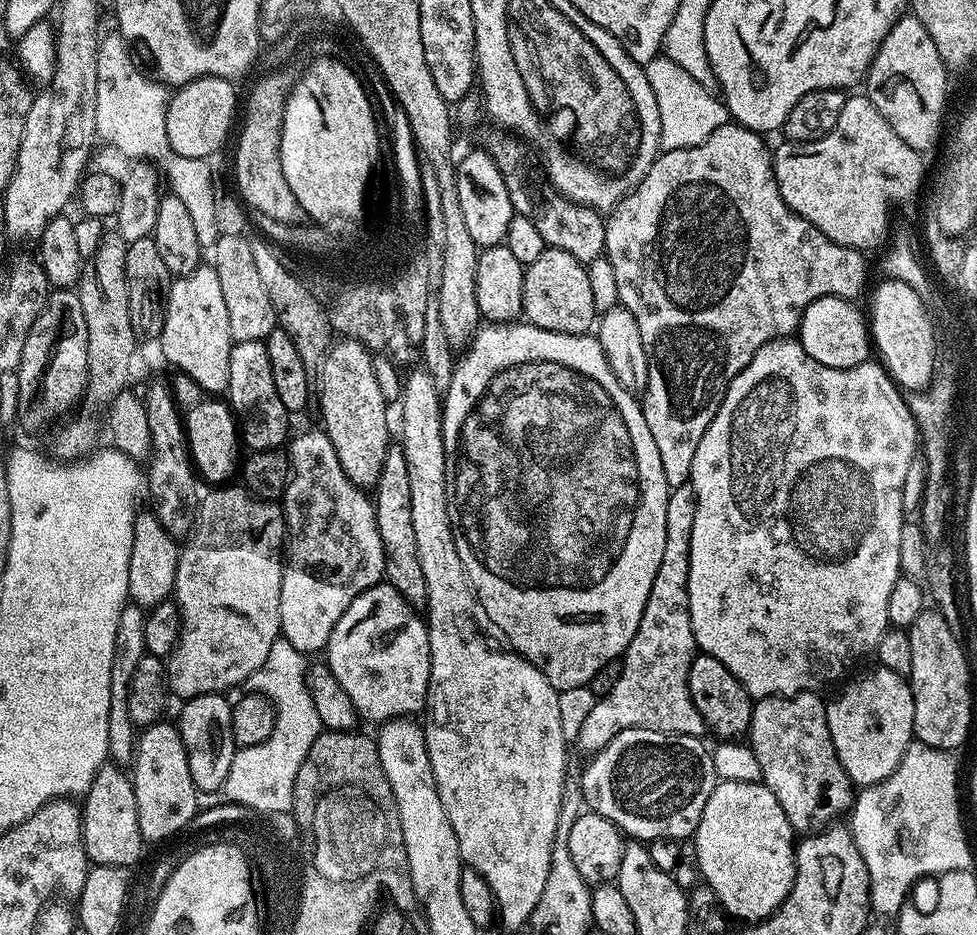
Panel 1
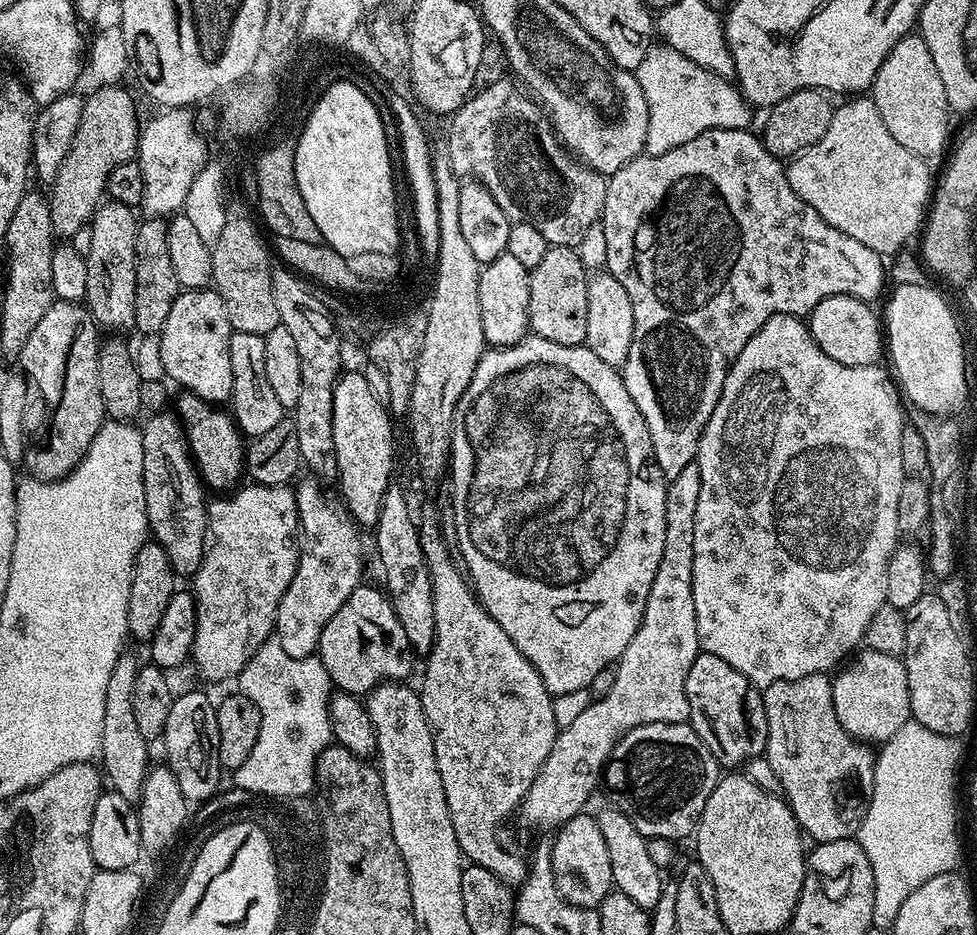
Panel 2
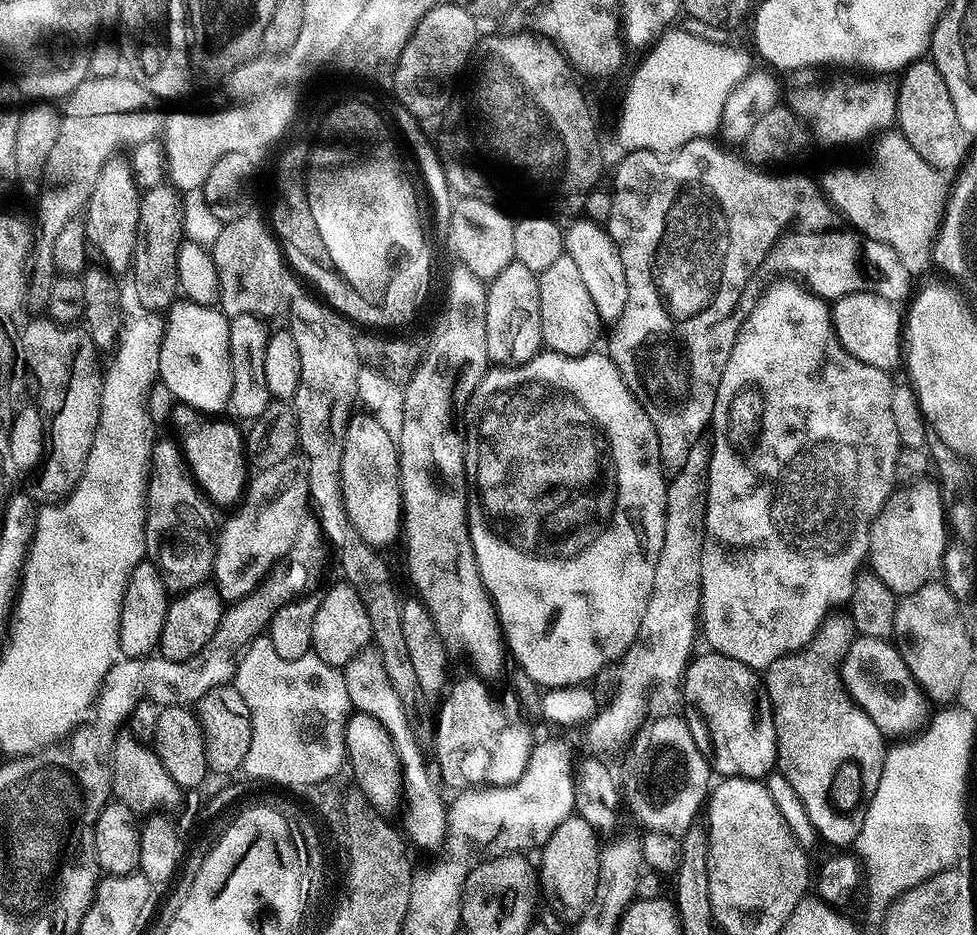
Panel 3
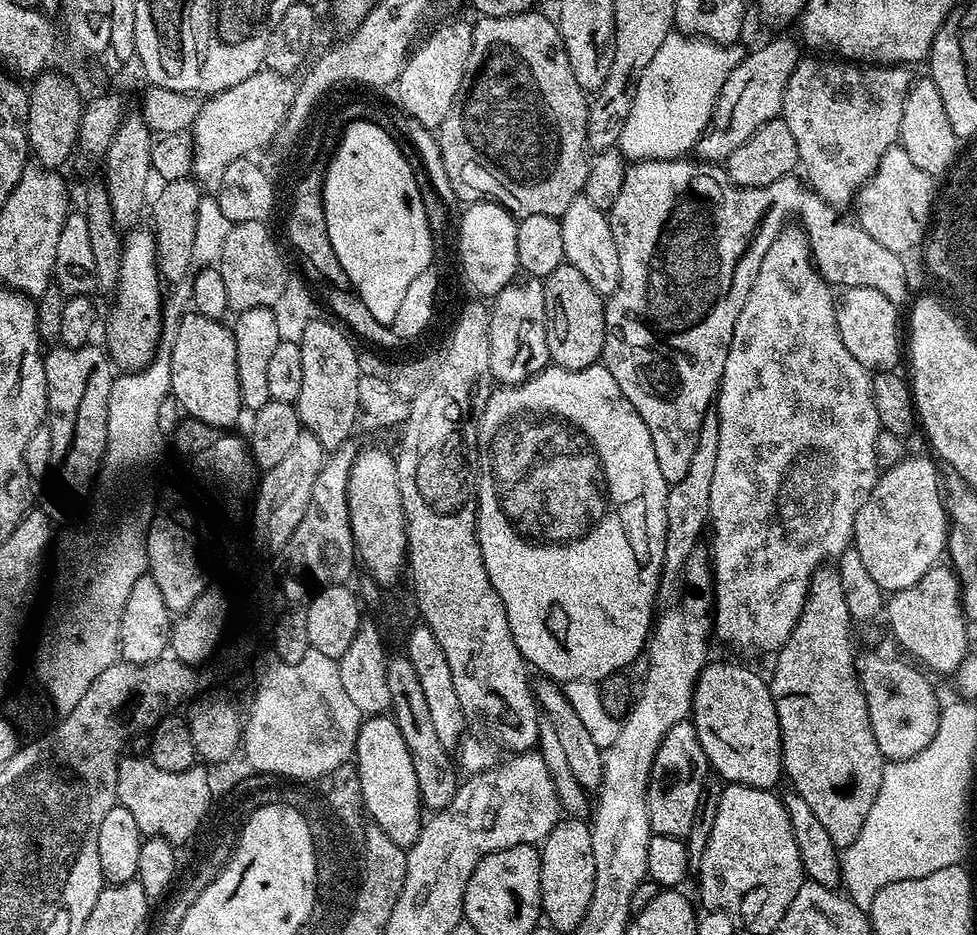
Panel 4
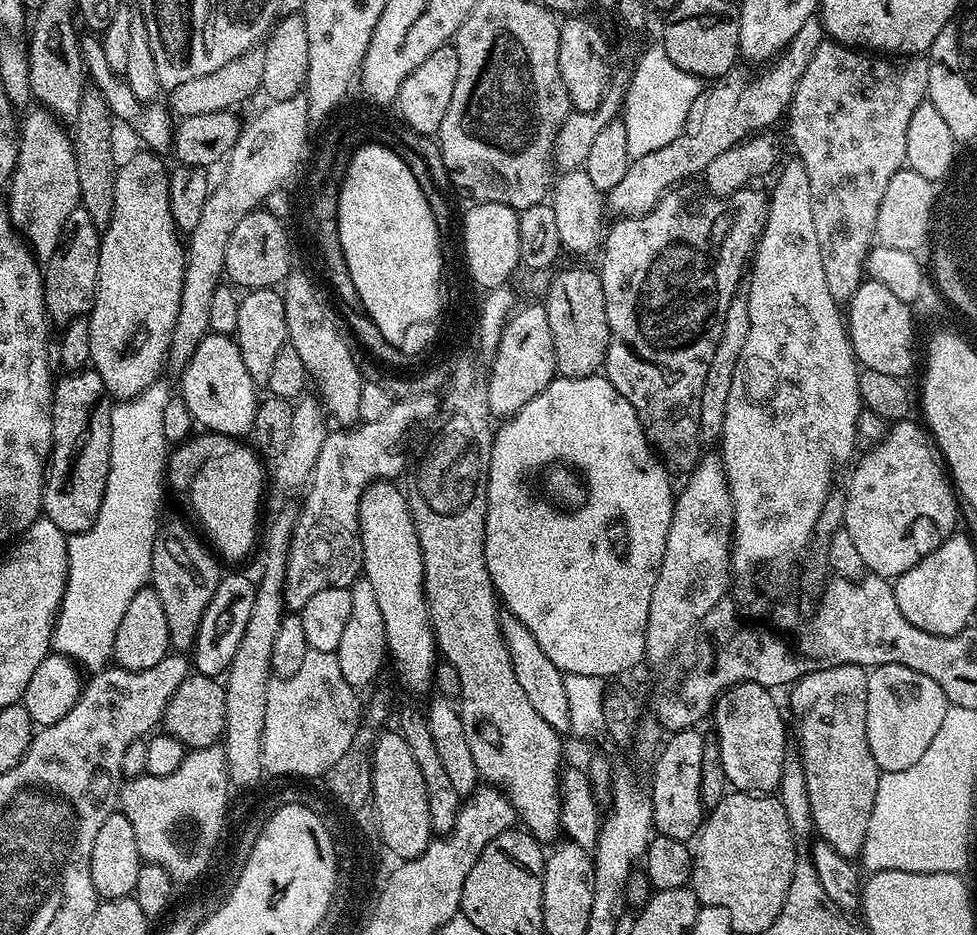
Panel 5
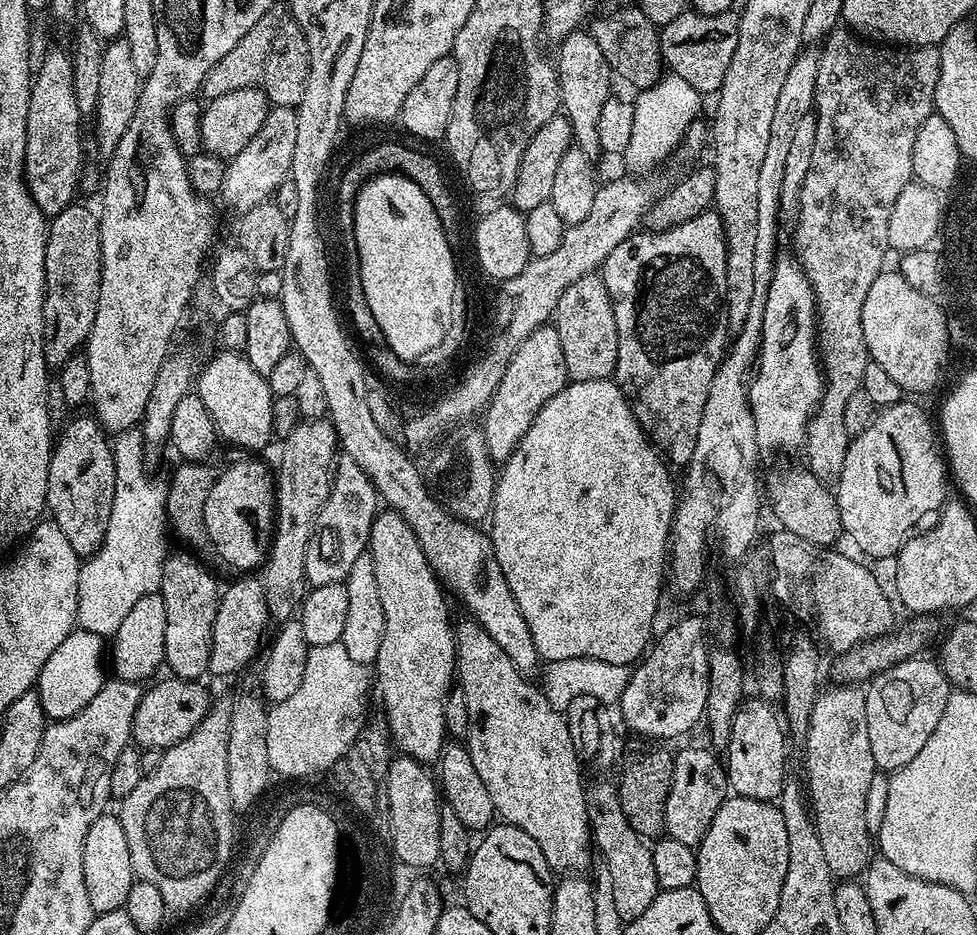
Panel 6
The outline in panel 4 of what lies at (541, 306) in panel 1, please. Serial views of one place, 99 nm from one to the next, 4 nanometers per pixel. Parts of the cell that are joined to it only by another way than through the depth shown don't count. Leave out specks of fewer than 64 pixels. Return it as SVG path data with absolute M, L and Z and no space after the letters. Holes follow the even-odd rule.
M567 262L560 264L554 274L543 277L543 282L548 359L558 368L586 370L604 354L605 297L600 296L598 290L586 282L586 277Z

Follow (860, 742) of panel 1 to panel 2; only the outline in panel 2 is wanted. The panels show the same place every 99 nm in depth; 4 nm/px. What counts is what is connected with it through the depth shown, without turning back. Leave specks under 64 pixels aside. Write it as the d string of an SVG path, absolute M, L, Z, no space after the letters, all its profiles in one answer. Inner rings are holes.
M861 649L832 683L835 714L843 728L861 742L882 744L911 719L909 682L901 657Z

